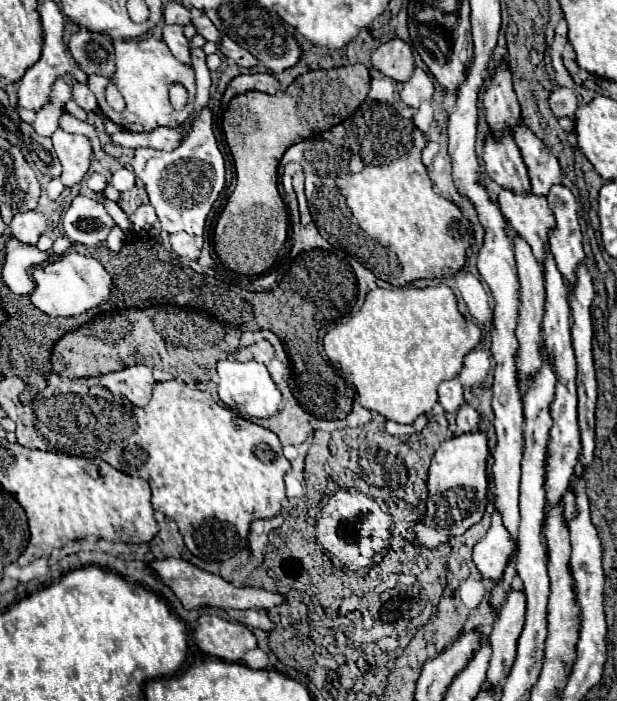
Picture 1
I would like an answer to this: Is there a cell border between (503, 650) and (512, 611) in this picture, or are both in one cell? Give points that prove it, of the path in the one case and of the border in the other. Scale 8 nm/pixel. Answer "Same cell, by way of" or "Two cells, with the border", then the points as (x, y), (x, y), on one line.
Same cell, by way of (500, 641)

